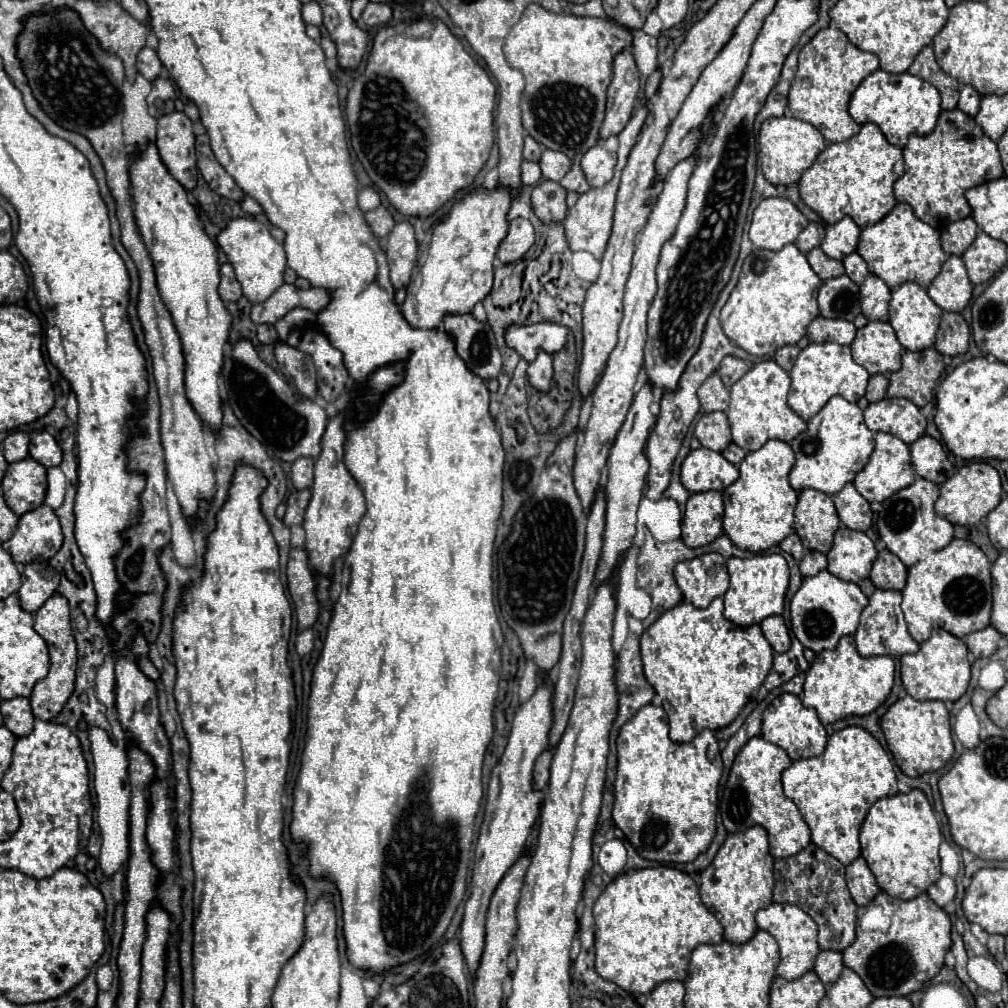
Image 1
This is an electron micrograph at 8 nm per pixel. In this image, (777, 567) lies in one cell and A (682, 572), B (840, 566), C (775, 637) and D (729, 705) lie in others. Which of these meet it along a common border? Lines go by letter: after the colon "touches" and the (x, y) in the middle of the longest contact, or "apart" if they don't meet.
A: touches (728, 577)
B: apart
C: touches (767, 617)
D: touches (731, 621)

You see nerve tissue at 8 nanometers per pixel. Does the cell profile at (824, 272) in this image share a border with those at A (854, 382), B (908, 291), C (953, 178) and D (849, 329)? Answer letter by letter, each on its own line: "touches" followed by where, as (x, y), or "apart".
A: apart
B: apart
C: apart
D: apart

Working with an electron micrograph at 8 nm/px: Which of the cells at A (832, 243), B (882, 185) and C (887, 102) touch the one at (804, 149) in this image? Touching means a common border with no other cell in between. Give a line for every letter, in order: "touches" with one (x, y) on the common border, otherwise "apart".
A: apart
B: touches (812, 163)
C: apart

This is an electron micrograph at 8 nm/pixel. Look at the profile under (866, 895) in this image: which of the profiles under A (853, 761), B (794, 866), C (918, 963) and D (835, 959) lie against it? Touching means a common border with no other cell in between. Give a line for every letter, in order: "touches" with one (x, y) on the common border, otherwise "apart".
A: touches (853, 860)
B: touches (849, 889)
C: touches (870, 902)
D: apart

